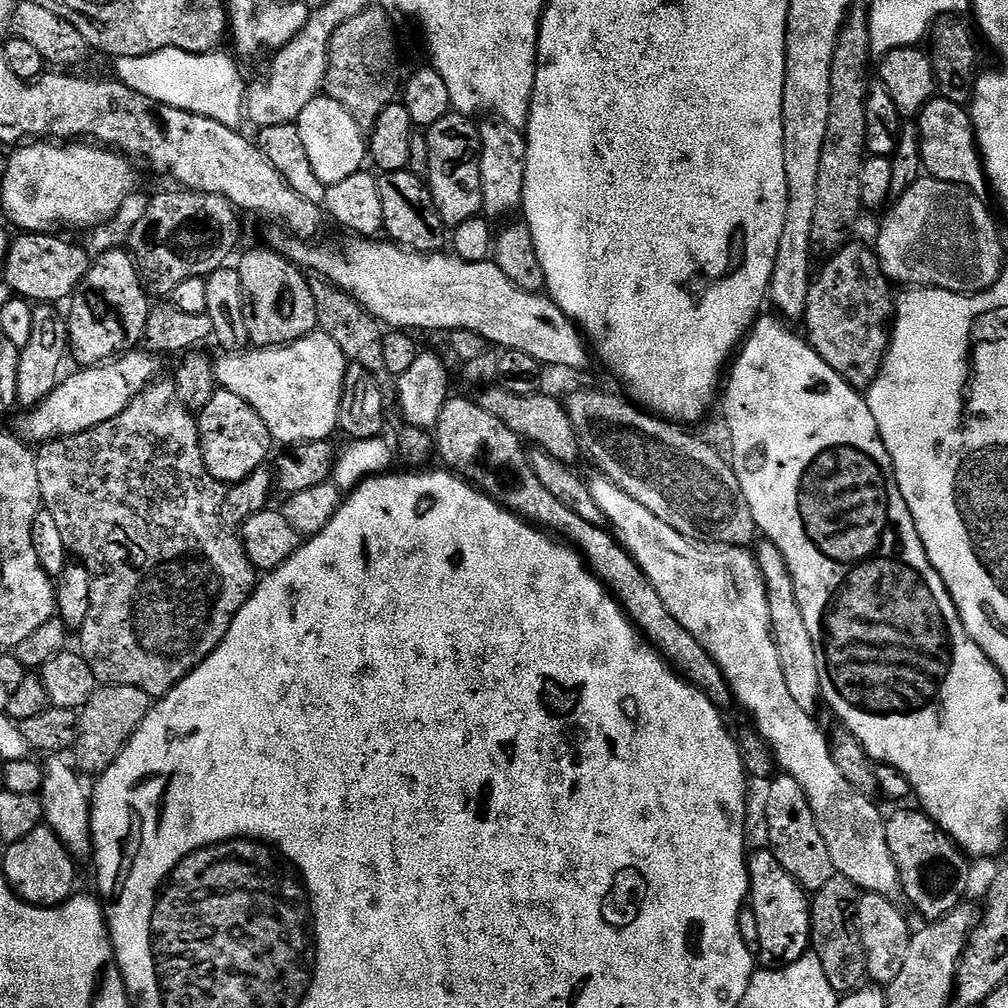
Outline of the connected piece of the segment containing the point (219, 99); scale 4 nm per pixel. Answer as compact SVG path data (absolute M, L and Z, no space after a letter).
M167 48L134 58L121 56L115 64L115 79L130 86L130 90L138 94L146 94L146 98L154 98L154 102L174 106L190 114L214 118L214 122L222 122L222 126L239 129L240 123L245 123L246 79L244 80L243 74L240 73L239 66L224 50L194 54L177 48Z

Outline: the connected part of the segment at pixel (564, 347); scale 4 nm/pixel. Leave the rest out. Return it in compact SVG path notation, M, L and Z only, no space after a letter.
M288 238L288 241L284 244L284 248L282 247L282 252L297 268L307 270L309 273L316 272L312 274L327 280L330 284L338 285L343 292L355 298L371 316L375 316L381 324L391 326L393 329L413 330L412 328L421 328L424 332L442 331L441 333L447 334L449 332L456 332L461 328L462 330L470 330L474 334L478 334L489 345L497 344L497 346L492 345L497 349L530 354L530 358L534 358L541 366L548 367L548 364L552 368L584 368L587 366L588 356L590 360L590 345L584 339L584 333L577 328L575 322L566 314L562 314L562 310L552 301L551 296L538 292L527 292L518 287L514 282L510 282L510 278L506 278L506 274L502 274L502 270L498 270L498 266L491 259L486 259L482 262L466 262L462 258L458 258L455 254L449 254L444 250L439 252L412 252L409 248L402 248L400 245L393 244L384 238L352 238L349 240L352 241L345 246L344 256L336 248L327 248L324 244L316 244L317 242L309 242L299 238Z

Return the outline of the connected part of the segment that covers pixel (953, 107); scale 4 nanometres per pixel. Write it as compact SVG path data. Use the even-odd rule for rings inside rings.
M937 95L928 100L921 110L918 127L923 171L927 175L935 180L962 186L981 198L989 195L988 175L984 173L984 161L981 160L980 150L976 147L976 131L972 128L972 117L965 105L955 104L945 96Z

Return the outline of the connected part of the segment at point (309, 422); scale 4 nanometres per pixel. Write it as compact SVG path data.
M319 330L311 332L308 336L296 340L292 344L280 344L276 348L258 348L241 350L231 354L221 355L220 361L215 361L217 385L230 394L238 394L266 422L266 430L270 430L273 441L277 445L301 444L315 440L329 439L337 431L340 419L338 410L342 402L344 379L348 369L349 360L338 350L334 338Z

